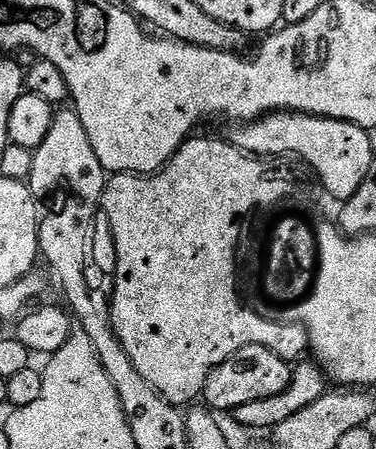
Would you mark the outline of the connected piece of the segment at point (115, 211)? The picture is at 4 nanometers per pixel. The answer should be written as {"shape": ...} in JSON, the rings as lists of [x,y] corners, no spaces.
{"shape":[[[188,138],[187,142],[177,149],[177,153],[172,157],[160,171],[154,175],[133,175],[130,173],[115,173],[107,180],[107,188],[103,190],[103,201],[101,204],[102,214],[107,214],[107,223],[111,226],[111,239],[115,242],[115,292],[110,292],[109,302],[111,304],[111,320],[115,336],[125,345],[125,353],[133,361],[137,373],[145,377],[153,386],[159,388],[164,399],[176,407],[183,409],[194,404],[202,396],[207,379],[229,357],[233,357],[241,349],[249,345],[261,345],[268,347],[273,353],[286,357],[291,361],[299,361],[304,358],[303,354],[308,354],[309,344],[305,342],[303,332],[294,330],[293,325],[281,324],[278,327],[267,326],[263,320],[256,319],[254,315],[249,315],[247,311],[239,311],[236,306],[235,295],[232,294],[232,267],[234,251],[239,248],[236,237],[236,220],[255,205],[267,205],[281,195],[289,193],[291,189],[291,169],[275,169],[275,165],[259,165],[259,157],[250,156],[245,151],[240,151],[234,142],[223,139],[195,139]]]}

